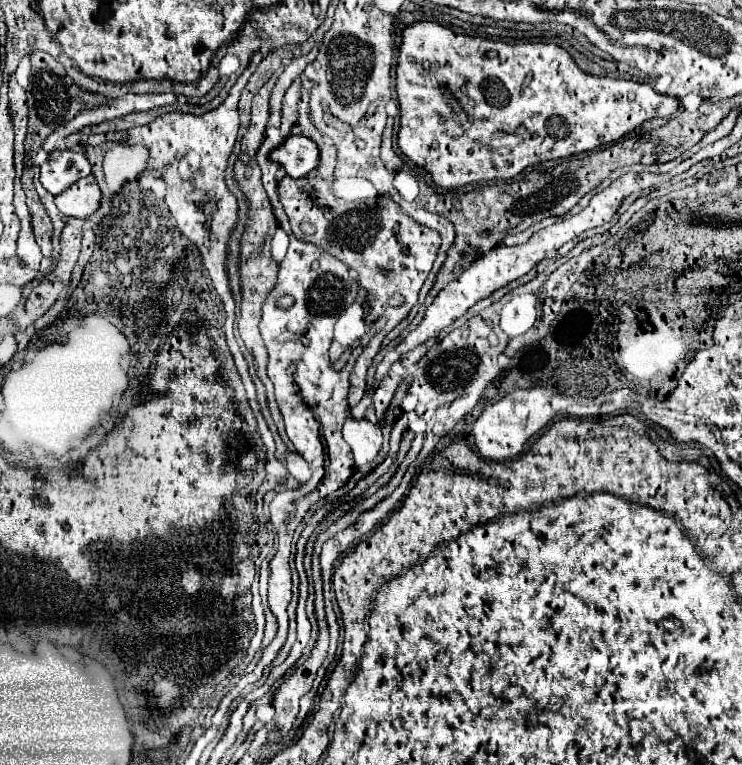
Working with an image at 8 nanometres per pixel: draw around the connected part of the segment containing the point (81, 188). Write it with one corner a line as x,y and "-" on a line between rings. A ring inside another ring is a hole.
90,174
86,178
80,178
78,182
74,182
74,186
70,186
70,190
64,190
62,194
58,194
54,198
54,202
64,216
88,218
92,212
98,210
100,188
98,188
94,176

